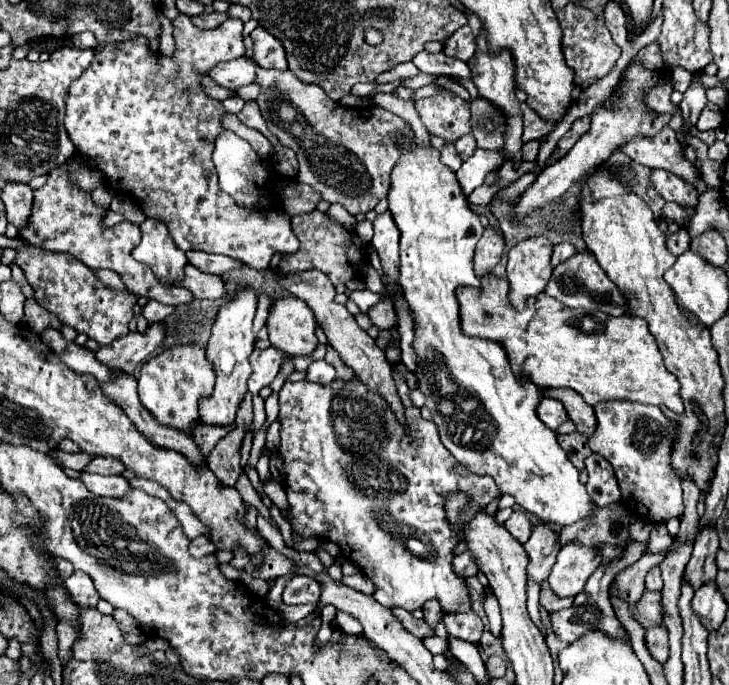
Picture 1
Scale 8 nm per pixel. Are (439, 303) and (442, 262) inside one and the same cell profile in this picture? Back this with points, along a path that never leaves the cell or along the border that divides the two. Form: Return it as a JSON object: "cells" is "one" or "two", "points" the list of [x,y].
{"cells":"one","points":[[437,278]]}

